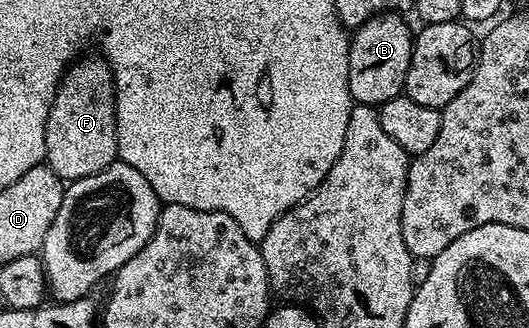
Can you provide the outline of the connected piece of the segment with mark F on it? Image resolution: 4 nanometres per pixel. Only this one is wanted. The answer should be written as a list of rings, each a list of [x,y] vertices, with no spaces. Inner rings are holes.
[[[86,58],[76,59],[63,72],[63,80],[59,82],[59,88],[53,97],[53,105],[49,109],[49,117],[45,125],[46,166],[52,167],[64,181],[74,181],[96,175],[97,172],[104,171],[109,164],[119,159],[117,117],[115,116],[115,79],[111,75],[111,67],[106,59]]]

